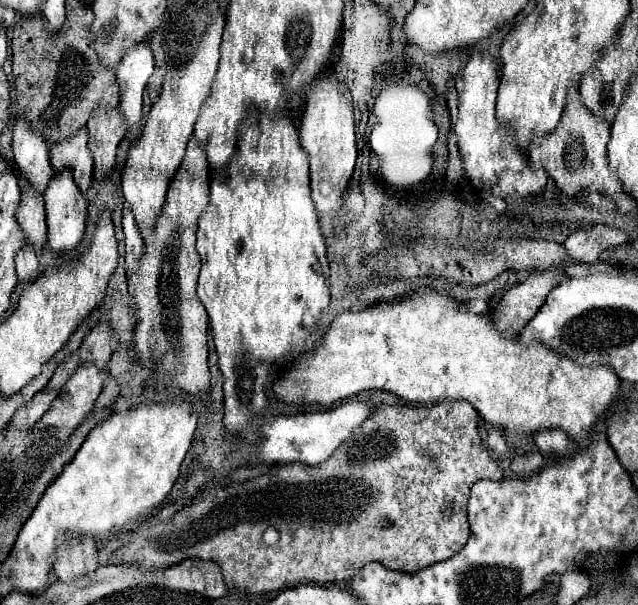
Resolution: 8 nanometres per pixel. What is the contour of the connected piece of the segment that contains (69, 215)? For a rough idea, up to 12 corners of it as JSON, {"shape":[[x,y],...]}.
{"shape":[[71,170],[45,190],[47,244],[65,254],[79,246],[87,200]]}

